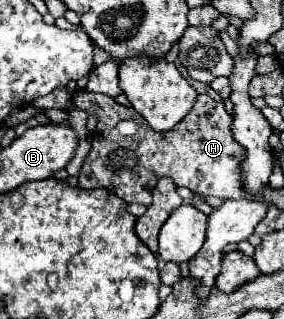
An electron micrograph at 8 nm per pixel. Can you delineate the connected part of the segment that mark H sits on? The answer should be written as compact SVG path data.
M78 90L72 102L76 108L100 118L96 130L92 132L92 150L78 176L80 188L108 188L128 204L134 202L146 206L146 196L150 196L156 182L168 176L176 186L186 186L200 196L248 196L240 180L240 160L244 158L244 148L240 148L232 136L232 116L226 112L222 102L216 102L206 94L198 96L184 120L168 132L148 128L146 120L134 108L120 106L114 98L104 94Z

